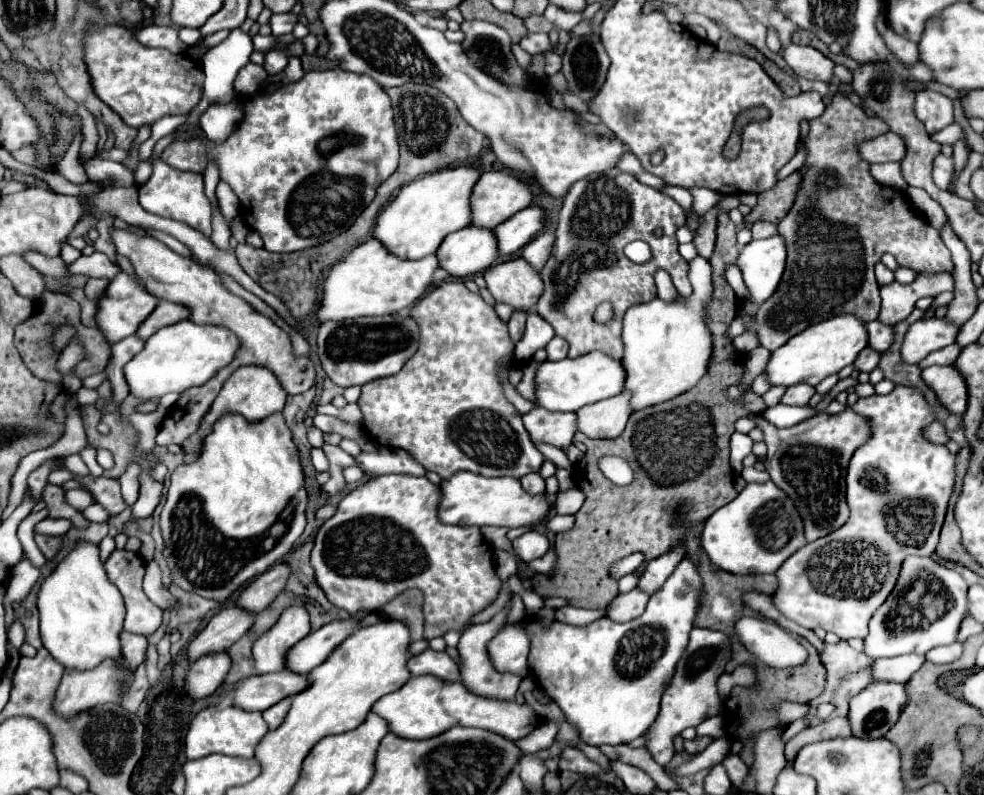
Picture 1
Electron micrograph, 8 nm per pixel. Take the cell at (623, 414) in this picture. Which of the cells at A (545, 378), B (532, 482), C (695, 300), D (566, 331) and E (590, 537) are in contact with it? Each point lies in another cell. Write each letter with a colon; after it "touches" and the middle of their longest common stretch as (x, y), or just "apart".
A: touches (599, 401)
B: apart
C: touches (628, 400)
D: apart
E: touches (606, 438)

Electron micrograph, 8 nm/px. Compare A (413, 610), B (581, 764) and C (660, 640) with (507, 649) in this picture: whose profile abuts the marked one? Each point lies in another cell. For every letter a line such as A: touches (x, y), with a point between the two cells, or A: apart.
A: apart
B: apart
C: touches (529, 646)

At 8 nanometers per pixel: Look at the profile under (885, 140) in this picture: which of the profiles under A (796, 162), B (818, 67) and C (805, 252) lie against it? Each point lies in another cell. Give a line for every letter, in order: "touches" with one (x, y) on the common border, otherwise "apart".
A: apart
B: apart
C: touches (866, 139)

